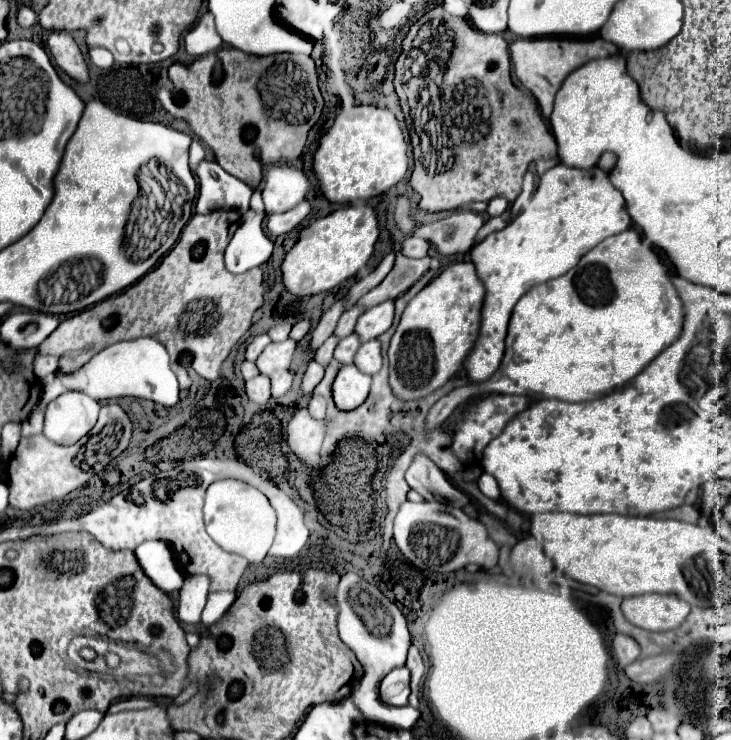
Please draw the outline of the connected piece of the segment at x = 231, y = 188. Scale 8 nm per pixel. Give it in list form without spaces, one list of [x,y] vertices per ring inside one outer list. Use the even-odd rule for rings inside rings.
[[[200,162],[196,174],[200,182],[198,214],[210,214],[214,210],[236,210],[244,214],[248,210],[252,188],[228,174],[218,162]]]

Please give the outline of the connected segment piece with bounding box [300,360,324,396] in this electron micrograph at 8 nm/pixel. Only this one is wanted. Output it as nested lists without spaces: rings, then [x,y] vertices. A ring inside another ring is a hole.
[[[310,360],[308,370],[306,370],[306,374],[304,374],[304,380],[302,380],[302,386],[300,386],[302,394],[304,394],[304,396],[310,396],[312,390],[316,388],[316,384],[322,380],[322,376],[324,376],[324,368],[322,368],[320,364],[316,364],[314,360]]]

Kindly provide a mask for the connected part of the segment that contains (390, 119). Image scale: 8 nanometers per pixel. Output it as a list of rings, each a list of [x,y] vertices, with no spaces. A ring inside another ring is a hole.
[[[356,106],[336,116],[332,128],[320,138],[314,154],[314,174],[320,192],[330,204],[350,204],[384,194],[408,172],[408,144],[396,116],[378,106]]]

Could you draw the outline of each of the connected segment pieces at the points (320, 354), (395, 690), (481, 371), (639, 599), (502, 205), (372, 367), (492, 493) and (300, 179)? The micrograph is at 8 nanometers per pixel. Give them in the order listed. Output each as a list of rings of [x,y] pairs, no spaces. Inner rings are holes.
[[[332,336],[332,338],[314,354],[314,360],[320,362],[322,366],[328,366],[330,360],[332,360],[332,350],[334,350],[334,346],[336,346],[336,340],[334,340],[334,336]]]
[[[396,668],[392,670],[380,686],[380,696],[390,706],[406,706],[410,696],[410,670]]]
[[[558,164],[544,172],[528,208],[504,230],[492,232],[470,250],[470,260],[486,294],[478,338],[462,364],[466,380],[472,384],[486,382],[498,370],[504,356],[510,312],[520,296],[528,292],[528,286],[562,276],[578,264],[584,252],[592,250],[604,238],[628,230],[630,224],[624,198],[612,188],[608,174],[598,166],[582,170]]]
[[[642,594],[622,600],[626,620],[650,632],[678,628],[690,614],[690,604],[674,594]]]
[[[498,196],[498,198],[492,198],[492,200],[490,200],[486,212],[488,212],[488,216],[500,216],[506,208],[508,208],[508,202]]]
[[[370,340],[366,344],[362,344],[356,352],[354,358],[354,366],[364,372],[364,374],[376,374],[382,368],[382,354],[380,354],[380,342],[378,340]]]
[[[484,472],[484,474],[476,480],[476,484],[478,484],[478,488],[480,488],[480,492],[482,492],[484,496],[488,496],[488,498],[500,498],[498,484],[496,484],[496,480],[494,480],[490,474]]]
[[[274,164],[266,168],[262,202],[266,214],[286,212],[306,198],[310,182],[300,168],[290,164]]]

